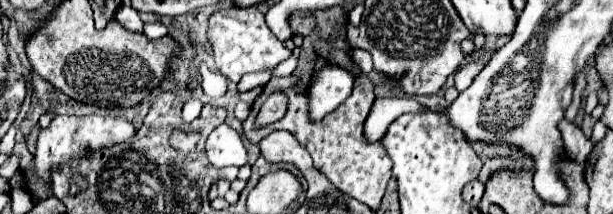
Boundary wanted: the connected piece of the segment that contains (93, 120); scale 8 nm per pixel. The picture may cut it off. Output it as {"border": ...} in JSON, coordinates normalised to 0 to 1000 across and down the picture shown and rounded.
{"border":[[[93,537],[77,603],[64,612],[60,650],[60,715],[54,734],[54,790],[41,799],[44,827],[57,818],[64,846],[77,855],[83,846],[83,780],[96,762],[113,762],[113,743],[135,724],[139,706],[158,706],[178,678],[191,678],[194,659],[214,650],[220,621],[217,575],[210,575],[204,547],[165,547],[165,537]]]}

